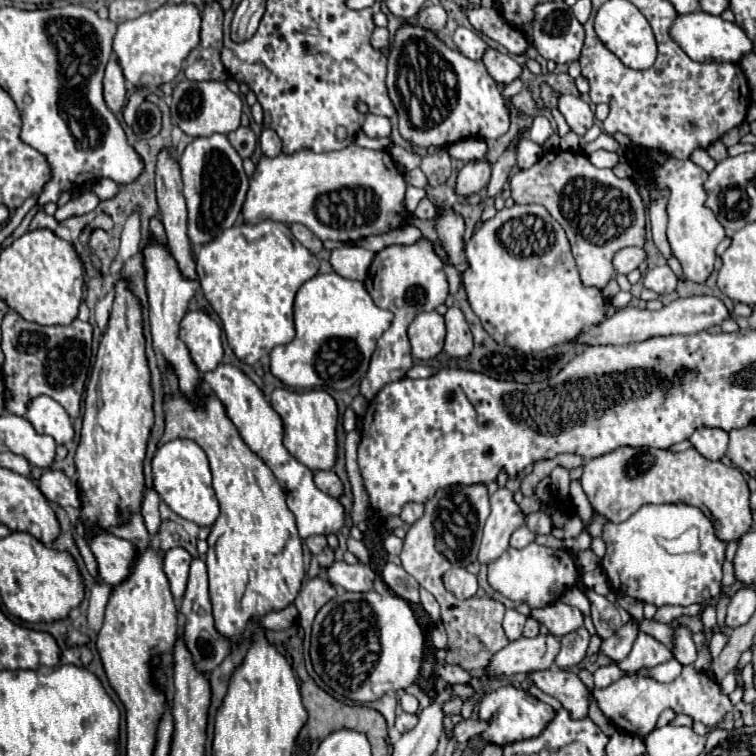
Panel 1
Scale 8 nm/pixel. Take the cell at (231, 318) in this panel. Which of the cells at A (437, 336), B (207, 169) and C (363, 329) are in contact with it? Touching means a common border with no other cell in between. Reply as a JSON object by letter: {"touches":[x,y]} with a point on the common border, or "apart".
{"A":"apart","B":{"touches":[215,236]},"C":{"touches":[293,314]}}

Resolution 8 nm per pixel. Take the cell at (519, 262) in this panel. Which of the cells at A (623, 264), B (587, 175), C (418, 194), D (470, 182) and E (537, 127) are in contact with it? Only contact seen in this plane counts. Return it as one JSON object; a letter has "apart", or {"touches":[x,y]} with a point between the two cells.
{"A":"apart","B":{"touches":[567,240]},"C":"apart","D":"apart","E":"apart"}

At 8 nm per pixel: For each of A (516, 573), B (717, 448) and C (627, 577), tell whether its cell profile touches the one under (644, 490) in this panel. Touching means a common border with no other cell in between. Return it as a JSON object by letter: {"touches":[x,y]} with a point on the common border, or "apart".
{"A":"apart","B":{"touches":[705,456]},"C":{"touches":[675,502]}}

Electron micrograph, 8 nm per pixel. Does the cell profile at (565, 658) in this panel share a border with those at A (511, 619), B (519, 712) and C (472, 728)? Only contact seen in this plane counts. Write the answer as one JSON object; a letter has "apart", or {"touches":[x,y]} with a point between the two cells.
{"A":"apart","B":"apart","C":"apart"}

